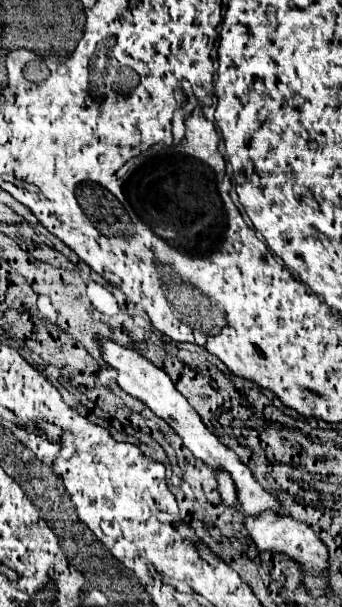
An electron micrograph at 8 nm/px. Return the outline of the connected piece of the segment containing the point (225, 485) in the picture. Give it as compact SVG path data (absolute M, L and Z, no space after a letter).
M224 470L216 472L216 480L218 480L218 488L220 488L220 494L222 494L222 502L234 510L240 510L240 502L236 500L236 490L234 490L234 484L232 484L232 478L230 474L224 474Z

